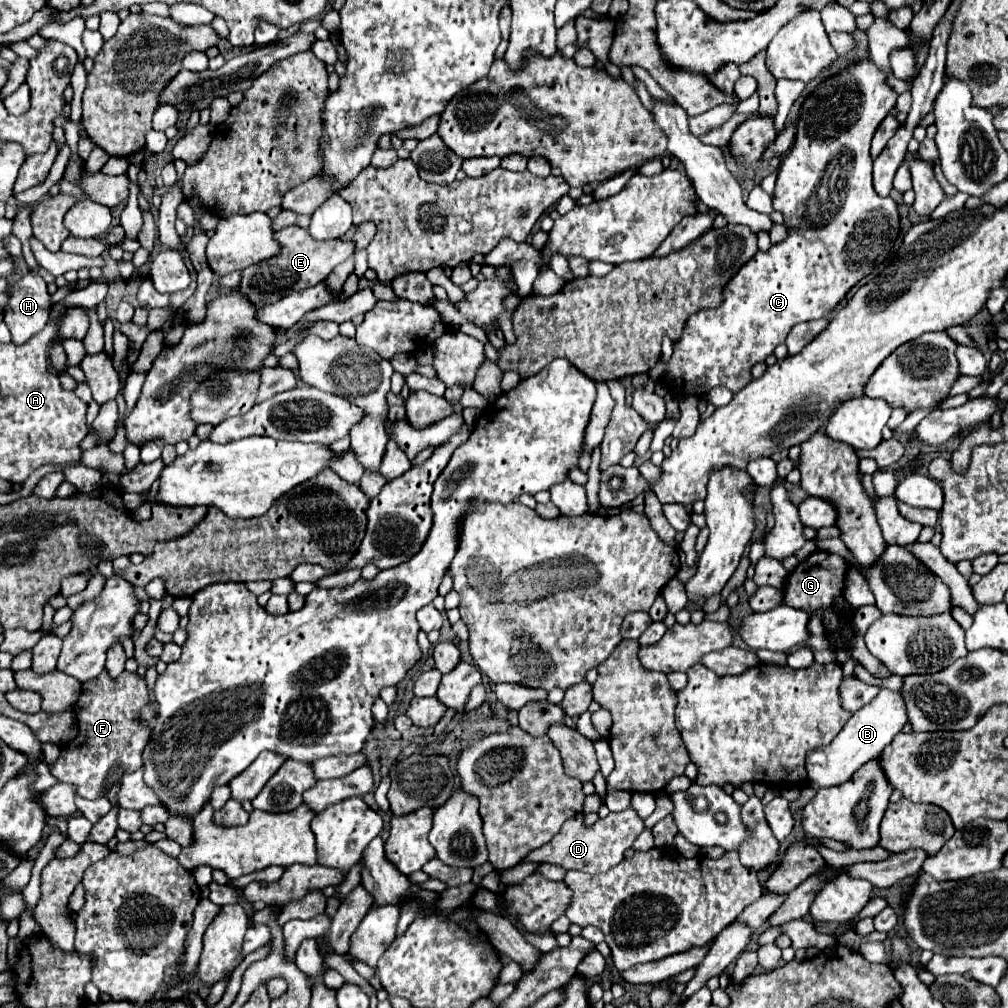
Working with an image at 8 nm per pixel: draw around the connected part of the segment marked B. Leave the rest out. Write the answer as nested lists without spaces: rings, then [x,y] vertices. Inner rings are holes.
[[[882,688],[880,694],[874,700],[870,700],[866,706],[862,706],[846,722],[842,732],[828,746],[816,748],[808,754],[806,770],[808,770],[810,786],[814,790],[820,790],[820,788],[838,786],[838,784],[850,780],[852,774],[862,764],[866,764],[868,760],[880,756],[880,752],[892,742],[892,738],[904,728],[906,722],[908,722],[908,716],[906,716],[906,706],[904,706],[904,700],[902,700],[902,692]]]

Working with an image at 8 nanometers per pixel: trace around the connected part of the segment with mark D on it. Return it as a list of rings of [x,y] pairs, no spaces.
[[[628,808],[624,812],[610,812],[606,818],[596,820],[596,824],[590,828],[584,826],[584,816],[578,814],[578,816],[572,816],[570,820],[566,820],[566,824],[558,832],[558,836],[554,836],[554,840],[550,840],[542,848],[534,850],[526,860],[550,862],[550,864],[558,864],[566,870],[600,874],[624,860],[624,850],[628,850],[634,844],[634,840],[640,836],[642,830],[644,830],[644,822],[632,808]]]

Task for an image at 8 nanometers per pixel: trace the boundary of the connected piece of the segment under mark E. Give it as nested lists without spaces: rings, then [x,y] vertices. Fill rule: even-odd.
[[[298,226],[282,228],[274,234],[278,244],[282,244],[278,256],[272,256],[270,260],[264,260],[260,264],[254,264],[250,268],[250,276],[246,276],[246,270],[242,272],[242,280],[238,286],[238,292],[246,296],[254,306],[266,306],[278,302],[286,292],[292,290],[304,290],[318,282],[322,282],[334,266],[344,262],[348,256],[354,254],[354,242],[342,242],[342,240],[314,240],[308,230]]]

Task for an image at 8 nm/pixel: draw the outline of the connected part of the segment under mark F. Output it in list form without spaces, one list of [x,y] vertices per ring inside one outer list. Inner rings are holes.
[[[104,670],[98,678],[82,684],[82,694],[74,704],[78,718],[78,736],[60,750],[60,758],[50,766],[52,776],[58,782],[68,782],[76,788],[78,796],[96,800],[104,792],[104,780],[108,770],[122,764],[126,772],[142,768],[142,750],[150,740],[150,728],[140,724],[138,712],[148,704],[146,680],[138,674],[124,670],[116,680]]]

